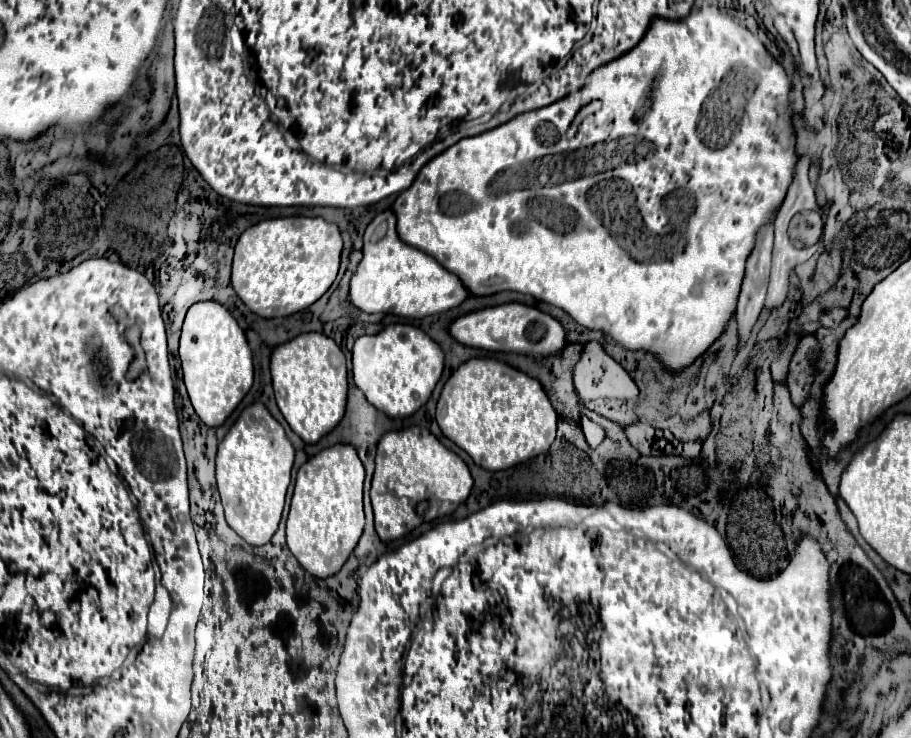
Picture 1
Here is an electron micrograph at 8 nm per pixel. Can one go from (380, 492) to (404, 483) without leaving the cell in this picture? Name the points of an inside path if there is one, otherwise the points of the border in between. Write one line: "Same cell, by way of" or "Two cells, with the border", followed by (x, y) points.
Same cell, by way of (390, 470)

